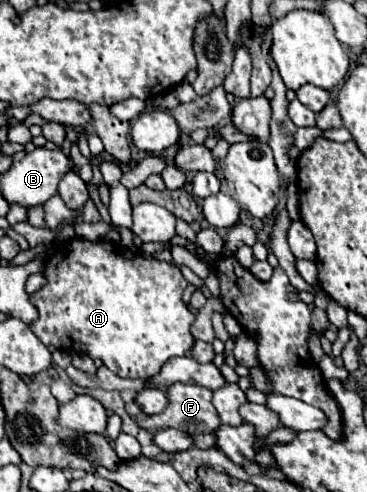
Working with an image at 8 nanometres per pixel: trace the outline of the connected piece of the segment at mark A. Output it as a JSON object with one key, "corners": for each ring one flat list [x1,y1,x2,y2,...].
{"corners":[[73,237,69,239,61,249,53,251,47,261,45,261,45,269,43,269,43,277,47,279,45,287,41,287,37,293,31,295,31,303,37,307,39,311,39,319,33,321,29,325,29,329,45,343,45,345,55,345,57,349,63,349,63,351,75,351,75,353,89,353,91,359,101,359,105,363,105,367,109,371,113,371,115,375,119,377,127,377,127,379,147,379,147,377,153,377,159,373,159,369,163,367,165,361,169,361,171,357,177,357,177,355,187,355,189,349,193,347,193,335,191,335,191,323,195,321,195,315,189,311,189,307,183,303,181,295,183,295,183,289,189,285,185,281,185,277,181,275,181,269,173,263,167,263,167,261,147,261,145,257,141,255,135,255,133,251,129,249,123,249,111,241,87,241,87,239,79,239,79,237]]}

